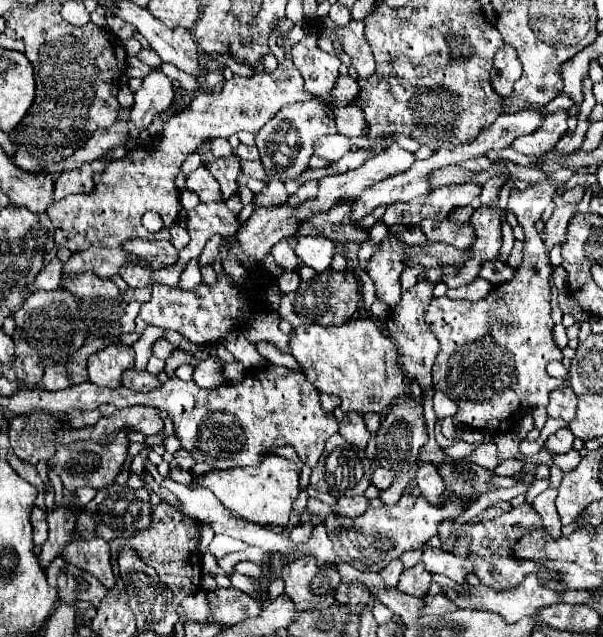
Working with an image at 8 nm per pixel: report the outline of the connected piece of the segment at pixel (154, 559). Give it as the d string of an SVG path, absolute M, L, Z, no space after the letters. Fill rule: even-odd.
M163 501L153 507L151 529L143 531L141 535L135 535L131 539L111 541L111 547L115 547L115 551L119 551L121 547L135 549L139 553L139 557L157 571L157 575L163 579L163 583L171 587L175 603L177 603L177 611L181 615L183 615L183 609L179 603L187 595L197 593L201 587L201 555L199 555L197 545L199 545L199 533L193 527L193 523L183 521L183 517L179 517L179 513Z

